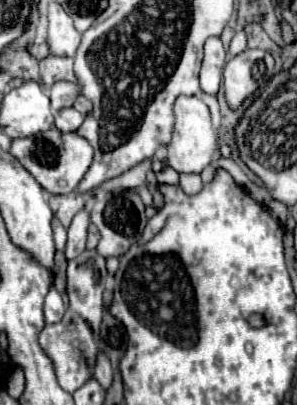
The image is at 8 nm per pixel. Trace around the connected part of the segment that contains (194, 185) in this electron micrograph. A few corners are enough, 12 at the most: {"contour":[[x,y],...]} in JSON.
{"contour":[[180,174],[179,184],[186,194],[201,191],[200,174]]}

